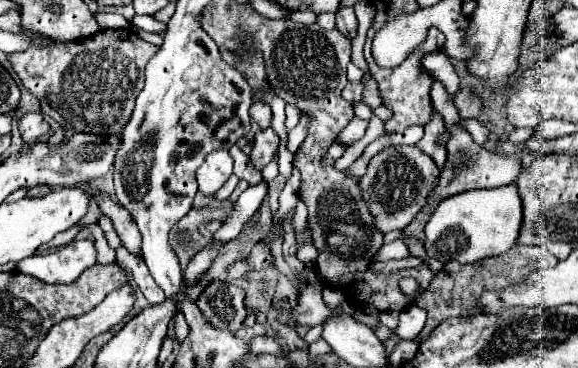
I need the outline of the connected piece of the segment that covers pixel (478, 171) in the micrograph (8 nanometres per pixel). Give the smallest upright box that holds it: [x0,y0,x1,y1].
[403,82,521,240]

